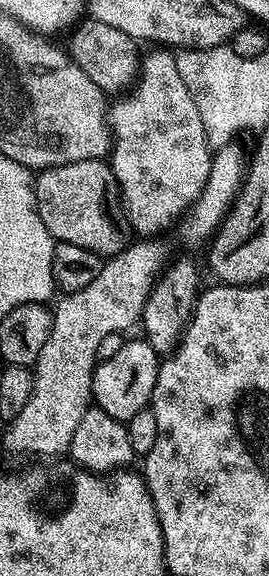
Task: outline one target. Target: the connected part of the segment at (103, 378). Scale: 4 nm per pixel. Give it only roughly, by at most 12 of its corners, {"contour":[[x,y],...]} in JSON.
{"contour":[[127,338],[94,368],[93,402],[108,417],[150,407],[160,357]]}

